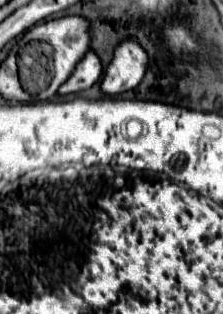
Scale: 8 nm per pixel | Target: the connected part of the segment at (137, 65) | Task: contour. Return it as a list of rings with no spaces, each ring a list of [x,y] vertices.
[[[135,37],[123,39],[113,53],[113,61],[109,63],[101,89],[103,93],[117,95],[137,87],[147,69],[147,53],[139,45]]]

